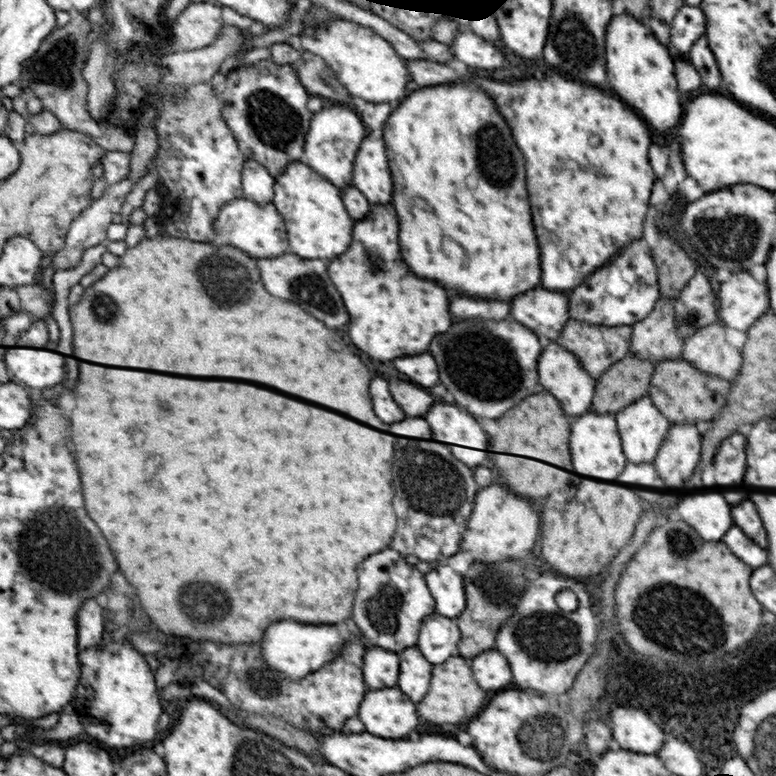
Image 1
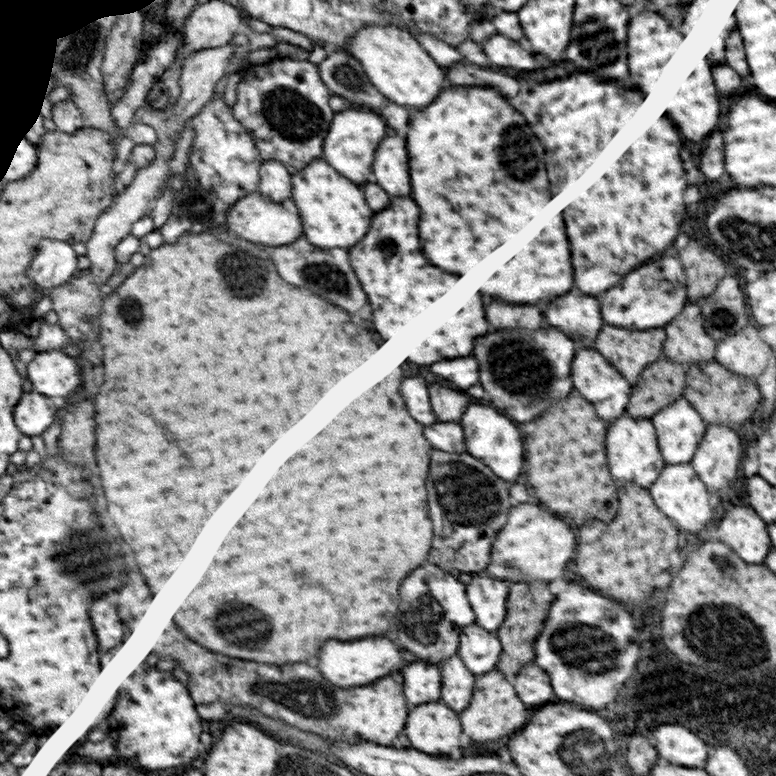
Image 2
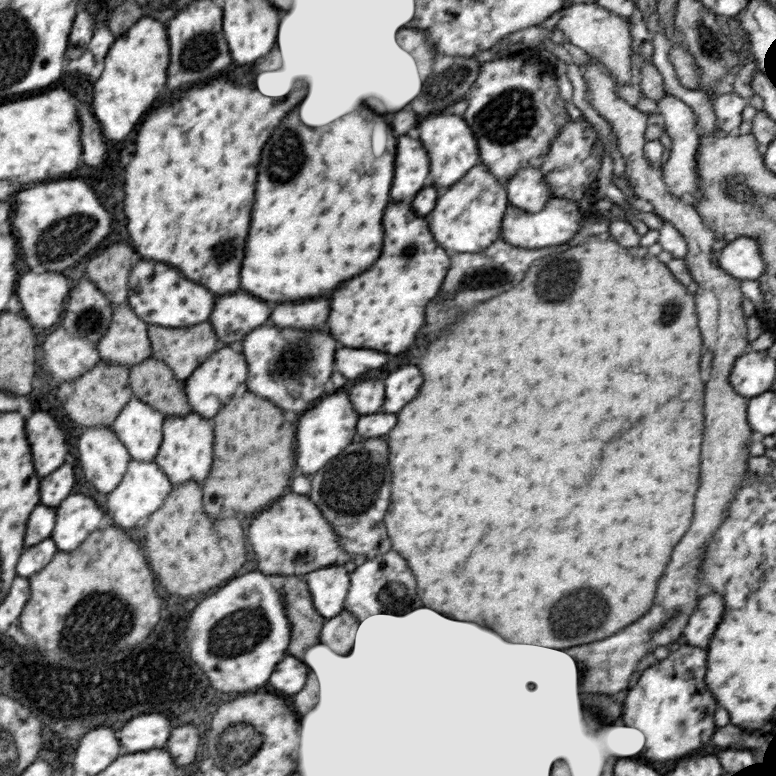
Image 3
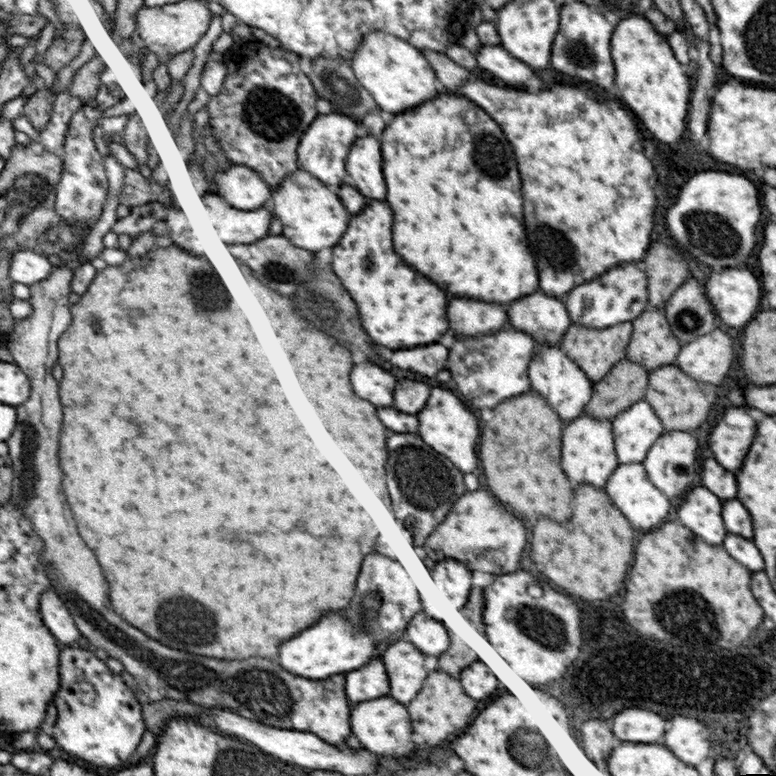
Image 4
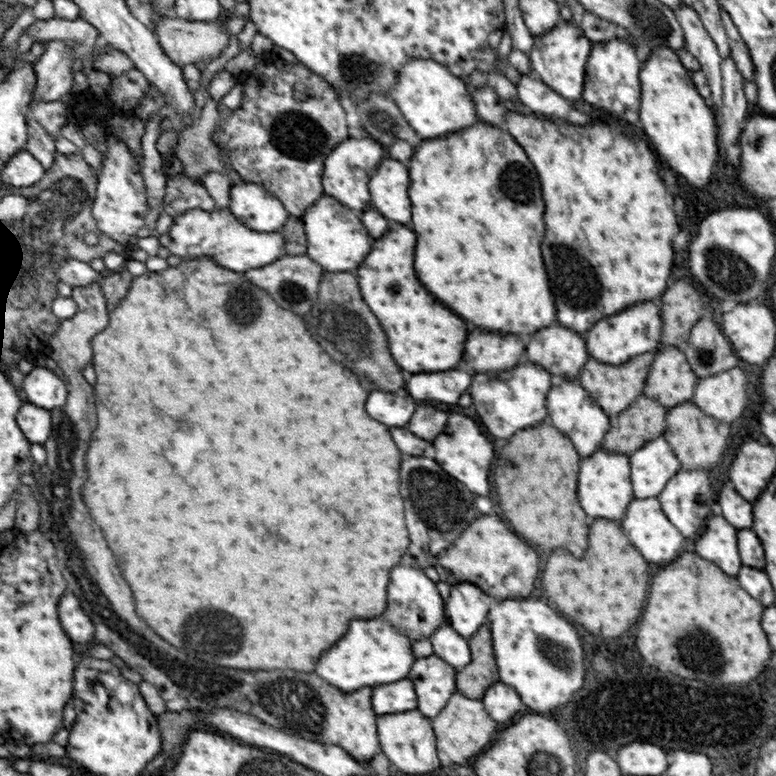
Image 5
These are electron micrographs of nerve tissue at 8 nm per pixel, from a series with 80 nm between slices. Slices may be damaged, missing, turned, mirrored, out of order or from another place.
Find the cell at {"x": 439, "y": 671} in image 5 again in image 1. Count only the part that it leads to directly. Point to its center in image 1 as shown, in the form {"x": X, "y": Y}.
{"x": 415, "y": 679}

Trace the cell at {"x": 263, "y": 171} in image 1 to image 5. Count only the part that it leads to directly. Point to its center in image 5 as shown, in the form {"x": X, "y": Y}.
{"x": 260, "y": 210}

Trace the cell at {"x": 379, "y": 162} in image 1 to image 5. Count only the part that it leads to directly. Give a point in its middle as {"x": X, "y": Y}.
{"x": 389, "y": 191}

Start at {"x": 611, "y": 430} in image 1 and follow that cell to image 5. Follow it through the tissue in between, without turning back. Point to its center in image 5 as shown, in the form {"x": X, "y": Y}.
{"x": 605, "y": 488}

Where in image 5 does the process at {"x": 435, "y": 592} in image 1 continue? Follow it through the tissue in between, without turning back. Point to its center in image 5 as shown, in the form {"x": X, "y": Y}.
{"x": 467, "y": 607}

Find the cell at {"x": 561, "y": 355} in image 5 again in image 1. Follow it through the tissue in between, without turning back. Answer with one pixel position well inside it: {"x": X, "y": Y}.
{"x": 543, "y": 312}

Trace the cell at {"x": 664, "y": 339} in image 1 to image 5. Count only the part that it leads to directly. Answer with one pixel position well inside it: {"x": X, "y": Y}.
{"x": 671, "y": 381}

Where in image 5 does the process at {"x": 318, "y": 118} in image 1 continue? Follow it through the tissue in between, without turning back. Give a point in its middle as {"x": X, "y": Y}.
{"x": 345, "y": 176}

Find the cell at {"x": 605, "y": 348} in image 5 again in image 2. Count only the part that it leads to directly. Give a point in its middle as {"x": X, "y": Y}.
{"x": 650, "y": 296}

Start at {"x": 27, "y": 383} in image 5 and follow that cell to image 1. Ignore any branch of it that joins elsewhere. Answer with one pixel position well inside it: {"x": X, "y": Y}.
{"x": 38, "y": 361}

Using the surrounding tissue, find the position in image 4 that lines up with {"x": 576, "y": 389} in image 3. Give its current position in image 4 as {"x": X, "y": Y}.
{"x": 190, "y": 395}

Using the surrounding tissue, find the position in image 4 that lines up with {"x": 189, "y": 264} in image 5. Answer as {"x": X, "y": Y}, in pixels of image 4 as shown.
{"x": 150, "y": 256}

